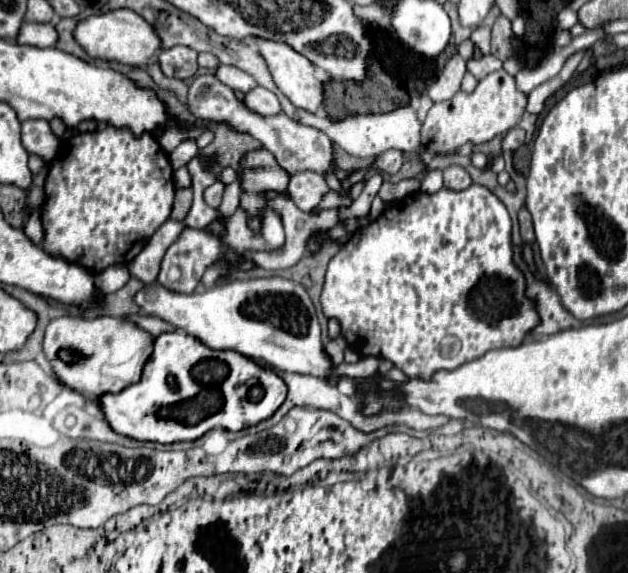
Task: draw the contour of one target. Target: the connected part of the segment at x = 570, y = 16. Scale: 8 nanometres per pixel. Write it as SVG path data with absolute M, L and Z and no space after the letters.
M564 8L558 18L556 18L556 28L558 30L570 30L574 24L578 24L578 12L574 12L572 8Z

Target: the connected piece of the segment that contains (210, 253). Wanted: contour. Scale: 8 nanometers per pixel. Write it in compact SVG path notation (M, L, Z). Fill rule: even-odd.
M184 226L184 230L180 232L180 236L176 238L176 242L166 250L164 258L162 258L162 266L160 266L160 274L158 274L158 282L162 286L166 286L168 290L174 290L174 292L182 292L182 294L192 294L204 274L204 270L216 262L222 254L222 244L220 240L206 232L206 230L194 230L194 228L188 228Z

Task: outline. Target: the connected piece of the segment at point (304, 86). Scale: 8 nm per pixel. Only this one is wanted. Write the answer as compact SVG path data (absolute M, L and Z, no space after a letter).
M256 38L254 40L262 52L262 56L266 58L268 62L268 68L274 76L274 82L276 86L280 88L280 92L296 106L296 108L302 108L306 112L312 112L316 114L316 110L324 104L324 84L314 76L314 66L310 64L308 58L304 58L302 54L294 52L288 44L284 42L272 42L272 40L260 40Z

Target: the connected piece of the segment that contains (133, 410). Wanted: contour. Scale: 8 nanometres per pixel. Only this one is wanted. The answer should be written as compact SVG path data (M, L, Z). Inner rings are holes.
M166 332L154 342L154 352L144 366L142 380L118 394L104 394L100 398L100 408L118 434L146 442L172 444L196 440L216 426L230 432L254 426L270 418L284 398L284 380L274 370L262 368L232 350L212 350L186 332ZM168 374L176 378L178 392L166 386Z

